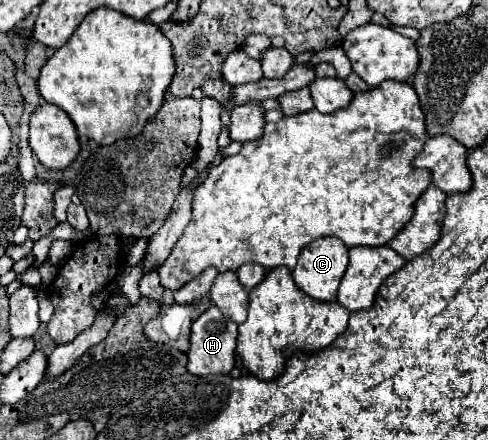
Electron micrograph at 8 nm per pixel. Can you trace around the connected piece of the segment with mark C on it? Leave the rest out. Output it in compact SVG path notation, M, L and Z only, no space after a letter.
M321 237L321 239L311 241L301 251L299 261L293 269L293 279L295 279L297 287L317 301L335 301L339 283L341 283L345 269L347 269L347 251L349 249L345 247L345 243L337 237Z

